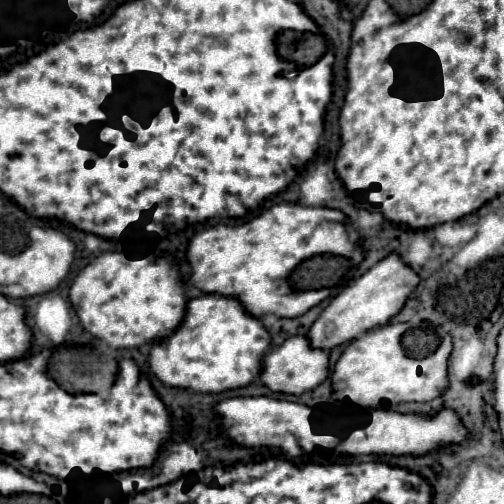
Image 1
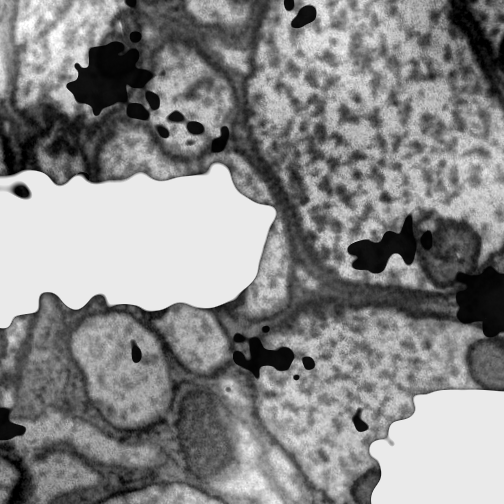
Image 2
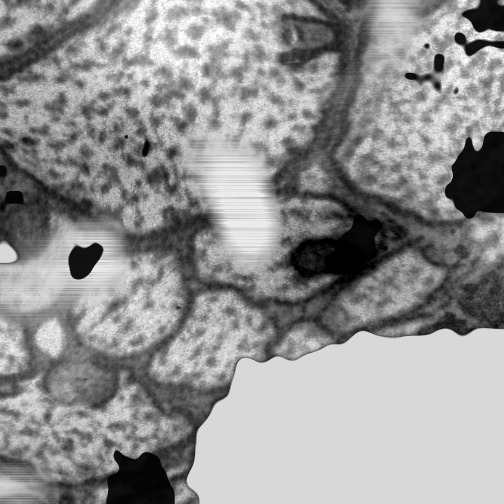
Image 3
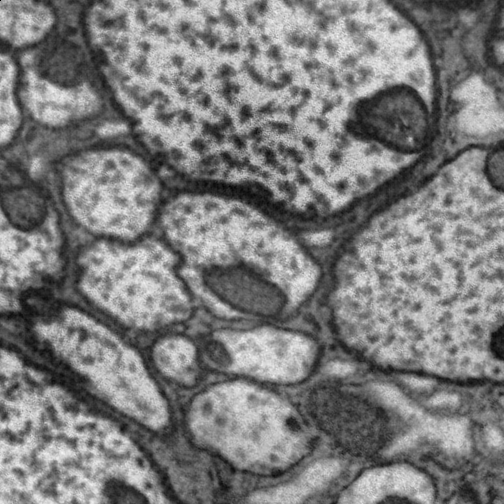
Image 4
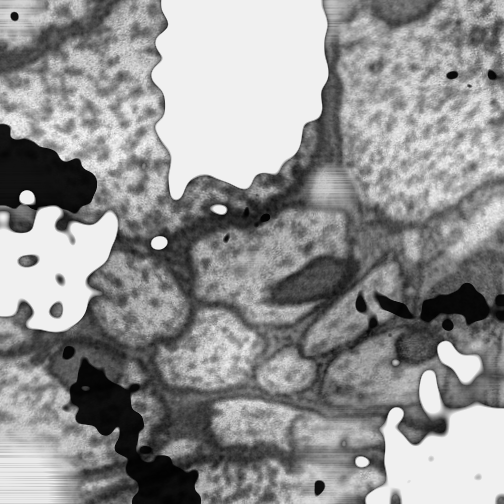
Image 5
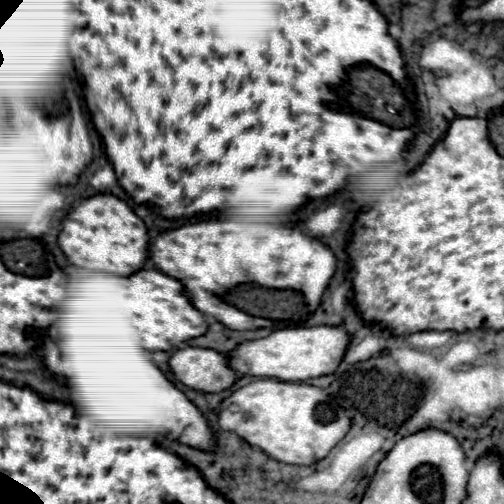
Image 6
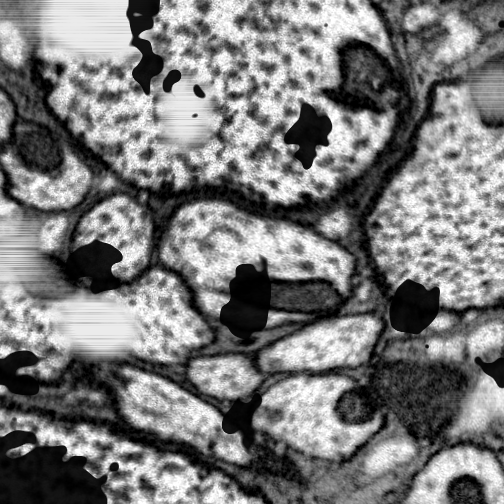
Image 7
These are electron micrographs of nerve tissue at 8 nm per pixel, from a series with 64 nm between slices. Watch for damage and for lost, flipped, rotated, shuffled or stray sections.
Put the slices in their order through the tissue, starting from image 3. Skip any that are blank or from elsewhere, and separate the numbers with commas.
3, 1, 5, 7, 6, 4, 2

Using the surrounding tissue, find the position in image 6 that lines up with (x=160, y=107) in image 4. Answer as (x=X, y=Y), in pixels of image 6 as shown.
(x=133, y=141)

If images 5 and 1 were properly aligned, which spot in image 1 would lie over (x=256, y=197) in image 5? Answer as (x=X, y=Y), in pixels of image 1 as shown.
(x=245, y=198)

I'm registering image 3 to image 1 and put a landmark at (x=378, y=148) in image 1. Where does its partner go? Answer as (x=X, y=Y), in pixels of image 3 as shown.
(x=380, y=143)

